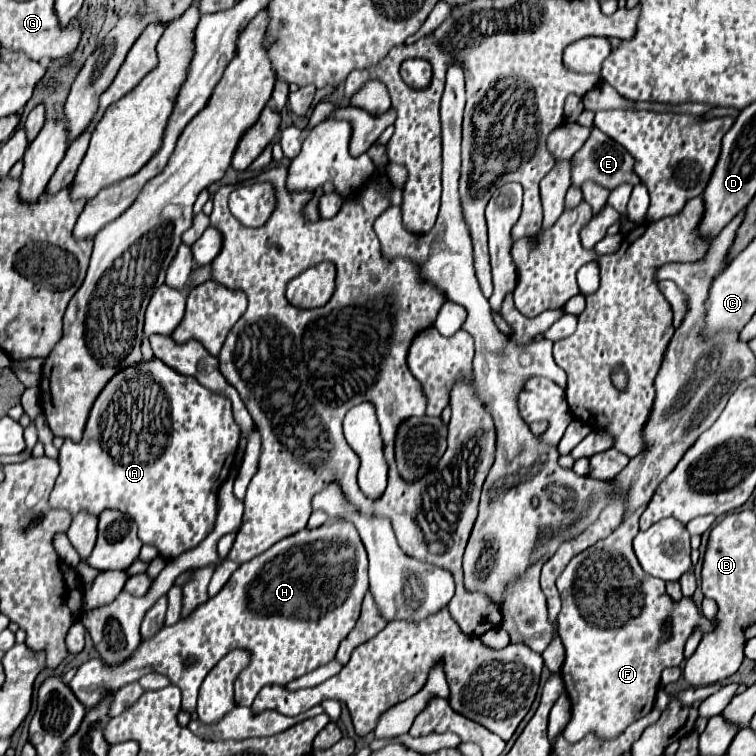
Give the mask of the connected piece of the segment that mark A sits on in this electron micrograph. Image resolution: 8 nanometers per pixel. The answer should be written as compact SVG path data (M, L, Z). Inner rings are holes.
M153 359L149 363L143 361L141 365L135 365L135 367L119 371L109 381L109 385L101 391L101 395L97 397L97 401L95 401L95 405L93 405L93 409L89 413L89 421L87 421L83 439L79 443L73 443L71 439L65 439L63 447L59 449L61 475L57 477L57 483L55 483L55 489L51 493L49 503L55 509L67 509L71 515L77 515L79 511L89 511L93 515L99 515L103 509L117 509L121 513L129 513L135 519L137 527L139 527L139 539L143 543L155 545L159 549L159 555L165 557L167 561L171 561L175 557L179 557L181 553L197 547L213 531L215 519L217 519L217 491L219 491L221 483L227 479L227 475L229 475L229 471L233 467L233 459L235 459L235 451L237 451L237 445L239 445L239 437L241 437L241 431L239 431L239 425L233 419L231 401L223 393L211 391L211 389L203 387L197 379L181 375L181 373L165 367L165 363L159 361L159 359Z

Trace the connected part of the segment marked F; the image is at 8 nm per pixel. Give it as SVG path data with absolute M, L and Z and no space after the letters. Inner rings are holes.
M645 505L625 517L609 537L575 555L557 579L563 599L557 623L565 647L561 677L573 705L573 715L563 735L571 743L581 741L591 729L601 739L613 739L633 721L647 715L653 709L661 671L683 661L683 647L691 631L701 627L707 633L715 627L711 619L699 615L691 599L671 601L665 593L665 583L643 573L631 551L643 509ZM667 619L671 621L671 639L661 643Z

